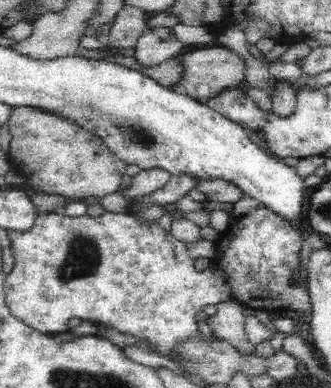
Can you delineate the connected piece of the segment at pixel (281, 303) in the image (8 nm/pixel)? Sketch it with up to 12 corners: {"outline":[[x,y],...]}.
{"outline":[[269,208],[214,241],[229,298],[312,317],[302,236]]}

